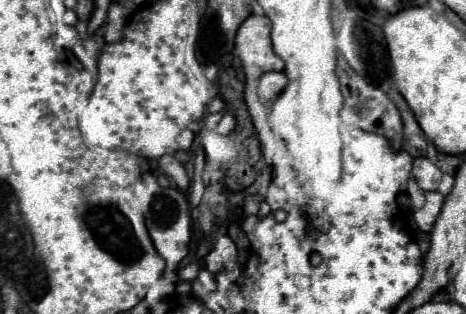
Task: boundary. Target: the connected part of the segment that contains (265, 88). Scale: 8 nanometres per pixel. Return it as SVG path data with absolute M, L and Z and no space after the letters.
M281 71L263 73L259 77L259 89L257 89L257 93L259 93L259 97L263 101L271 101L271 99L275 99L283 91L285 83L287 83L287 77Z

